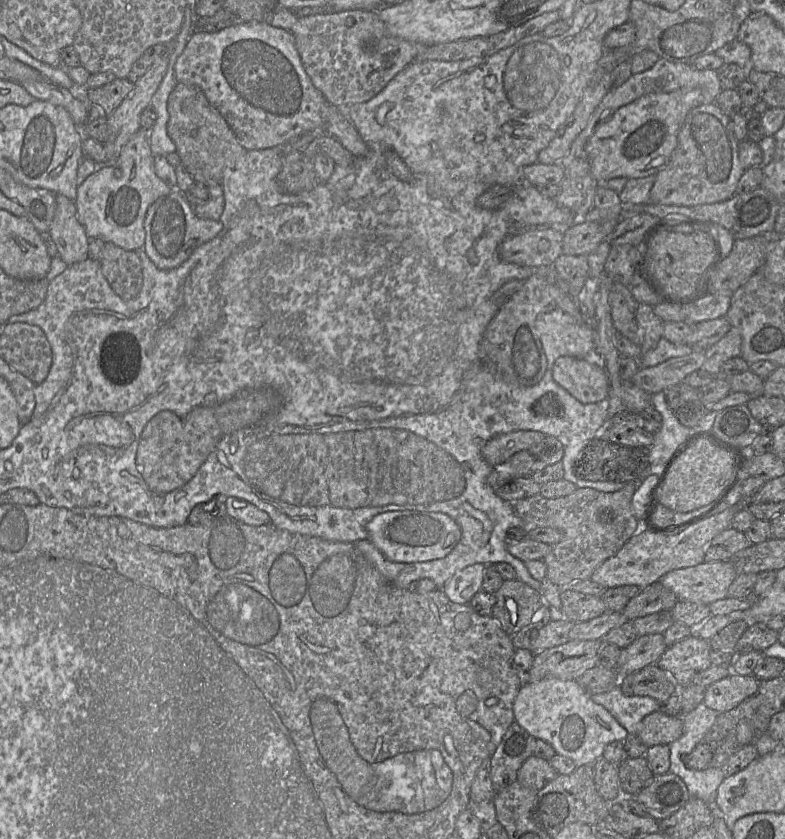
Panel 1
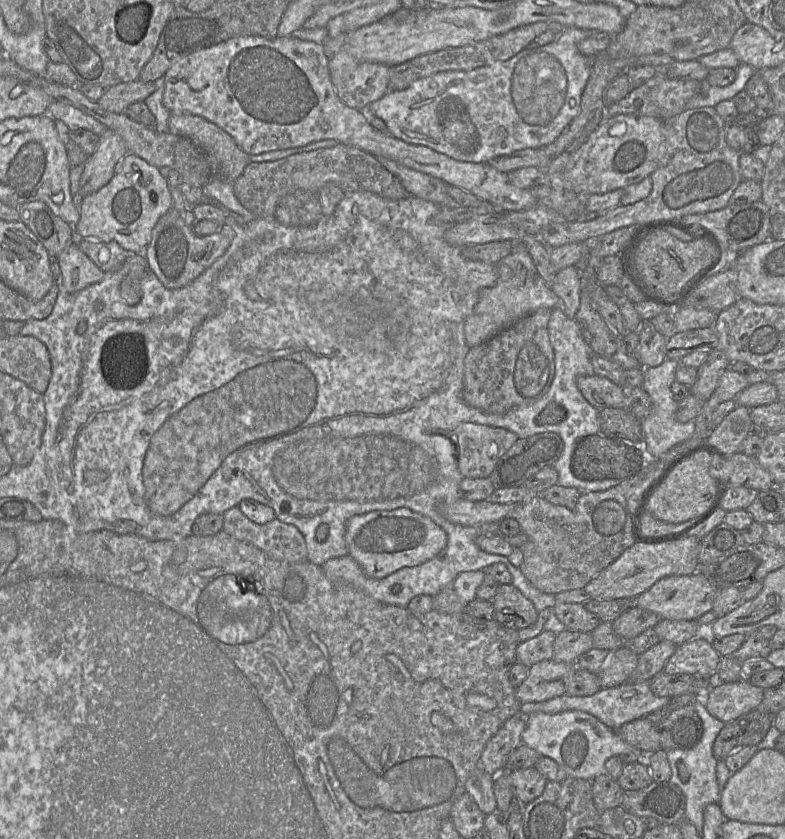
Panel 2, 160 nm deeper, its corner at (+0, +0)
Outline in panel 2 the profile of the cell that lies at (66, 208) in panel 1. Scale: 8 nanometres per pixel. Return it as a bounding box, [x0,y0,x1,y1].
[56,242,105,293]

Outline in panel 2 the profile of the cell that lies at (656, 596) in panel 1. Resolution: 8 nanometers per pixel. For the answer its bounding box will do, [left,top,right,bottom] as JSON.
[612,606,660,641]

